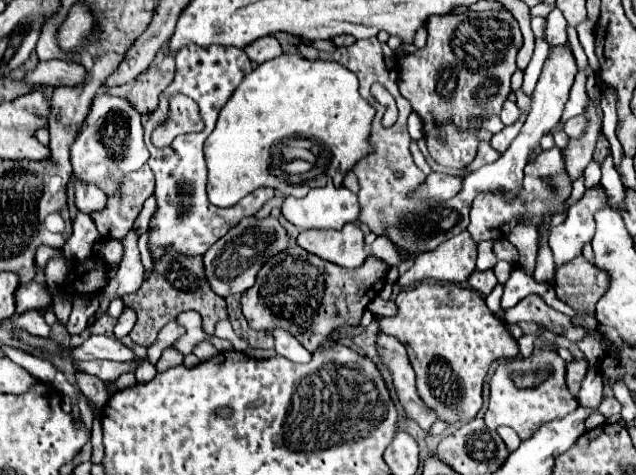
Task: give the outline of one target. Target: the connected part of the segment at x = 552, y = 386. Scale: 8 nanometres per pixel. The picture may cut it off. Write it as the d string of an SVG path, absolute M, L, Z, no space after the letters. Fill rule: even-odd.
M535 348L529 358L500 363L495 370L493 378L491 378L491 400L489 400L489 408L485 412L485 424L487 424L487 428L493 428L493 430L499 426L509 426L519 434L521 440L527 440L535 434L535 430L539 430L539 426L543 422L561 418L563 414L569 414L577 406L579 406L579 402L569 392L567 382L565 382L565 362L557 354L557 350ZM549 364L553 366L553 376L547 382L539 384L537 388L519 390L519 388L515 388L515 384L509 378L511 370L527 370L531 366L549 366Z

